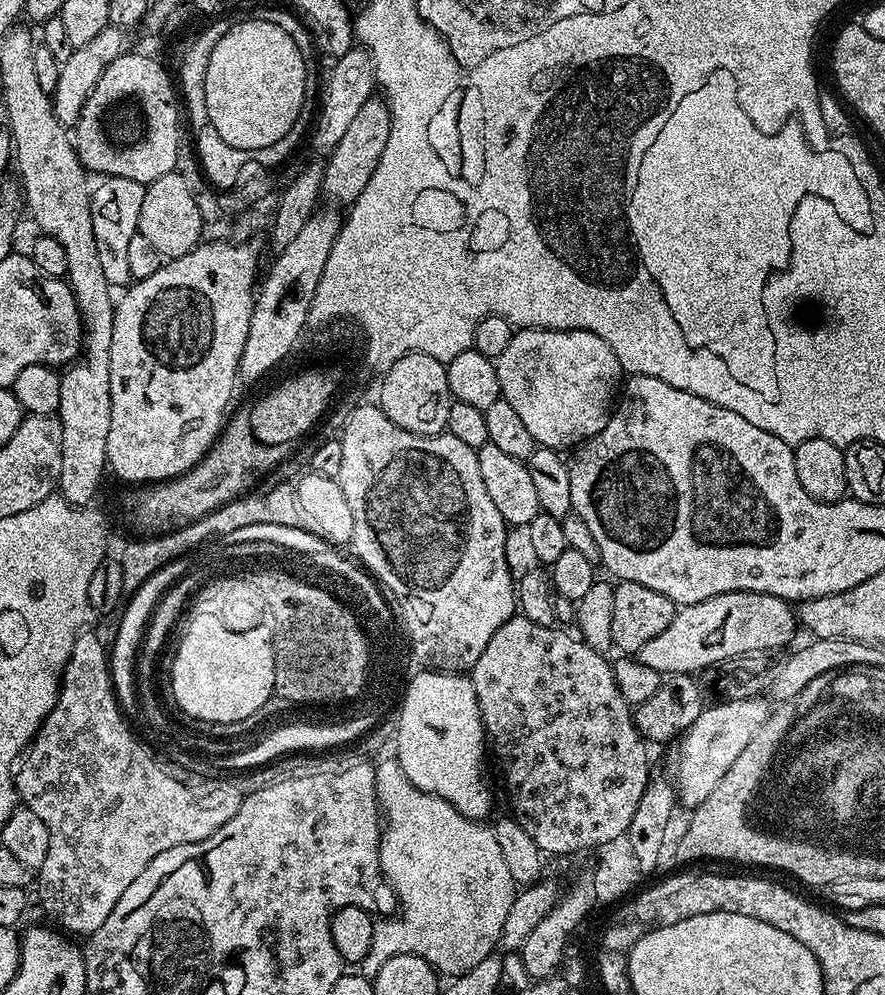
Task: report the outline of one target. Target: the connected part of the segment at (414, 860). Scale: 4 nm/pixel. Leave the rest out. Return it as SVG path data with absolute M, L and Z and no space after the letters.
M388 754L375 761L376 799L386 823L380 837L380 871L388 885L394 890L400 916L389 920L376 920L374 942L370 951L358 966L361 976L375 978L382 965L398 954L414 954L426 958L437 973L449 972L455 978L469 972L482 958L497 951L502 926L506 926L506 914L514 902L518 885L506 870L506 858L498 846L498 838L491 827L469 820L450 802L426 794L406 778L395 754Z

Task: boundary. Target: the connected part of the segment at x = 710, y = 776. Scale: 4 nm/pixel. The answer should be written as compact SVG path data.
M760 698L750 700L729 700L719 702L713 706L705 707L700 713L700 717L695 720L683 733L680 744L680 757L676 760L676 788L675 795L679 803L688 807L688 810L695 810L699 805L710 797L711 791L714 790L722 776L729 770L730 766L737 761L738 754L749 745L750 740L758 734L769 716L769 705L764 705Z

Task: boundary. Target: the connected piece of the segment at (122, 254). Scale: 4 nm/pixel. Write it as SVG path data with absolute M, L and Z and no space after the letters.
M105 175L100 185L91 189L90 214L94 222L94 242L98 246L98 262L102 262L102 274L106 274L109 285L133 283L129 265L130 238L140 230L142 198L145 185L134 182L134 178Z

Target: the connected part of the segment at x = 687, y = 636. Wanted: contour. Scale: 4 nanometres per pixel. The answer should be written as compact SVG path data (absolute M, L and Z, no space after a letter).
M727 592L683 605L674 622L658 638L650 638L642 646L638 658L653 670L679 678L711 670L735 656L751 656L753 652L772 654L775 648L787 649L796 636L796 628L798 616L789 601L761 592Z

